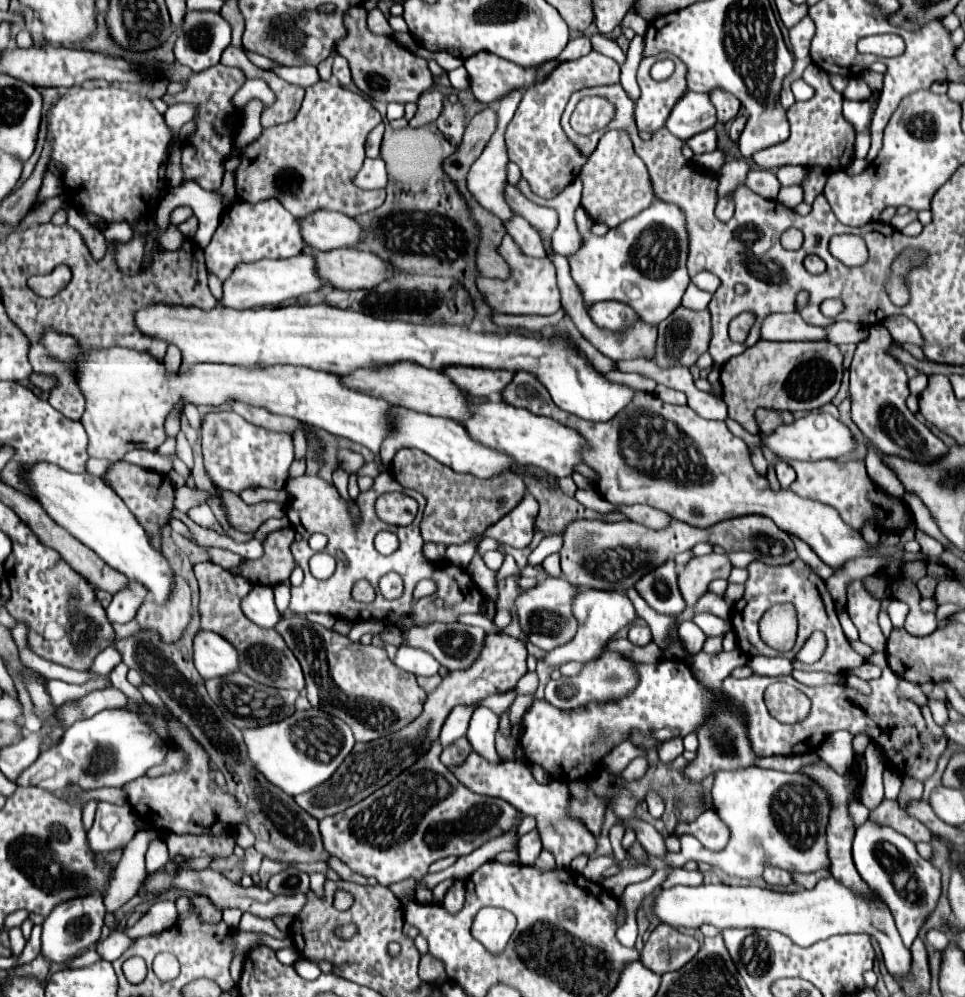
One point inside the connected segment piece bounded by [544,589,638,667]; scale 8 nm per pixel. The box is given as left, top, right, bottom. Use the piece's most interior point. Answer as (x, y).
(601, 614)

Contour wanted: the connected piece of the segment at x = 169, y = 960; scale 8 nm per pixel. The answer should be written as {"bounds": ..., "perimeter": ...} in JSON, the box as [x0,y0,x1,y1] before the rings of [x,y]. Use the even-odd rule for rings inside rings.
{"bounds":[154,955,176,981],"perimeter":[[[158,955],[154,959],[154,973],[160,981],[176,979],[176,959],[174,959],[174,955]]]}

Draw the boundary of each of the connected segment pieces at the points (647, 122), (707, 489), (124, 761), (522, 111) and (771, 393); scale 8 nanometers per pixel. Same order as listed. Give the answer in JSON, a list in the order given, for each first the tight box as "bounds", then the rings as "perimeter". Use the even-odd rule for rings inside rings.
[{"bounds":[636,54,688,133],"perimeter":[[[668,54],[650,56],[643,58],[638,69],[638,85],[642,91],[642,97],[638,99],[636,105],[636,123],[640,131],[656,133],[658,129],[664,127],[666,119],[670,117],[670,111],[678,103],[678,99],[688,91],[686,85],[686,65],[678,57],[673,55],[673,61],[676,63],[670,79],[666,81],[654,81],[650,77],[652,65],[660,58],[668,57]]]},{"bounds":[502,371,870,569],"perimeter":[[[528,371],[514,373],[514,379],[502,391],[502,399],[506,403],[514,405],[514,407],[522,407],[522,409],[528,409],[536,415],[546,415],[546,417],[550,417],[550,419],[566,425],[566,427],[574,427],[574,431],[578,431],[586,441],[586,447],[582,449],[582,463],[586,463],[590,469],[596,471],[596,475],[598,475],[596,491],[606,501],[622,503],[622,505],[636,505],[636,503],[650,505],[650,507],[656,507],[656,509],[670,513],[672,519],[684,521],[684,523],[694,525],[694,527],[710,527],[718,521],[742,517],[742,515],[750,515],[750,513],[752,515],[766,515],[782,531],[794,533],[802,541],[806,541],[812,547],[812,551],[832,569],[842,567],[852,557],[864,557],[868,547],[870,547],[858,531],[854,531],[852,527],[848,527],[842,521],[842,517],[838,515],[838,511],[834,511],[834,507],[822,505],[818,501],[802,499],[802,497],[794,495],[790,489],[780,489],[778,493],[774,493],[768,485],[768,479],[760,477],[754,471],[752,461],[748,457],[746,443],[742,439],[734,437],[728,431],[728,427],[724,425],[724,421],[702,419],[688,405],[684,405],[684,407],[670,405],[670,403],[664,403],[662,399],[658,399],[652,393],[636,391],[630,405],[626,405],[618,415],[614,415],[614,419],[604,421],[604,423],[586,421],[586,419],[580,419],[572,413],[558,409],[554,405],[554,401],[550,399],[546,387],[538,381],[536,375],[528,373]],[[694,507],[700,509],[700,513],[702,513],[700,517],[692,515]]]},{"bounds":[18,709,168,791],"perimeter":[[[108,709],[102,711],[98,715],[94,715],[92,719],[82,719],[74,725],[70,725],[62,737],[62,741],[44,751],[40,755],[40,759],[36,763],[32,763],[20,777],[18,777],[18,785],[38,785],[44,787],[46,791],[54,791],[54,789],[64,789],[68,783],[74,783],[82,789],[98,789],[98,787],[122,787],[130,781],[134,781],[136,777],[142,777],[150,767],[162,765],[166,759],[168,747],[166,743],[146,725],[146,721],[134,713],[134,711],[126,711],[126,709]]]},{"bounds":[506,51,620,199],"perimeter":[[[592,51],[586,57],[558,63],[556,69],[544,81],[524,91],[522,101],[514,113],[514,119],[506,129],[506,147],[508,159],[520,167],[522,177],[530,183],[536,195],[546,199],[556,197],[566,185],[572,183],[572,179],[582,169],[582,163],[586,163],[586,157],[582,157],[582,153],[574,147],[574,143],[568,141],[566,133],[560,127],[560,115],[570,95],[584,87],[612,85],[618,81],[620,81],[618,63],[610,57]]]},{"bounds":[722,339,842,435],"perimeter":[[[760,339],[742,355],[722,365],[722,401],[728,405],[728,417],[738,421],[748,433],[756,435],[754,411],[758,407],[810,411],[832,401],[842,379],[842,353],[832,343],[776,343]]]}]

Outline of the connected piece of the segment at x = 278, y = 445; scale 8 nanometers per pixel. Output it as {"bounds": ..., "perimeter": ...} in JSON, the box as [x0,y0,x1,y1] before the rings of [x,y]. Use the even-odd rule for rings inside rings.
{"bounds":[202,413,294,493],"perimeter":[[[236,413],[206,415],[202,423],[202,453],[204,453],[204,469],[210,481],[216,487],[234,493],[258,487],[270,489],[284,487],[288,467],[294,461],[294,445],[290,435],[254,427]]]}

